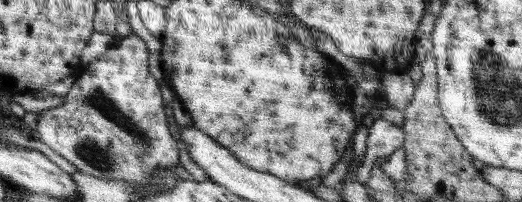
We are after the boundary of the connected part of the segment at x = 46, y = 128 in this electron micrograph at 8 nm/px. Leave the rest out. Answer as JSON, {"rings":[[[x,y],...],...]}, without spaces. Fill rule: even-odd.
{"rings":[[[132,32],[127,37],[123,37],[119,43],[114,43],[108,51],[105,51],[96,61],[86,64],[82,75],[75,79],[70,91],[64,96],[64,102],[57,107],[49,108],[39,113],[42,115],[34,116],[31,119],[34,135],[39,141],[51,147],[52,151],[62,156],[66,161],[70,162],[78,172],[86,173],[96,179],[105,181],[124,181],[128,185],[144,185],[150,175],[154,173],[154,169],[170,168],[179,164],[179,150],[178,145],[172,134],[170,134],[171,125],[166,118],[164,106],[162,101],[162,94],[160,93],[160,86],[157,82],[157,77],[148,70],[149,51],[146,48],[144,40],[138,34]]]}

